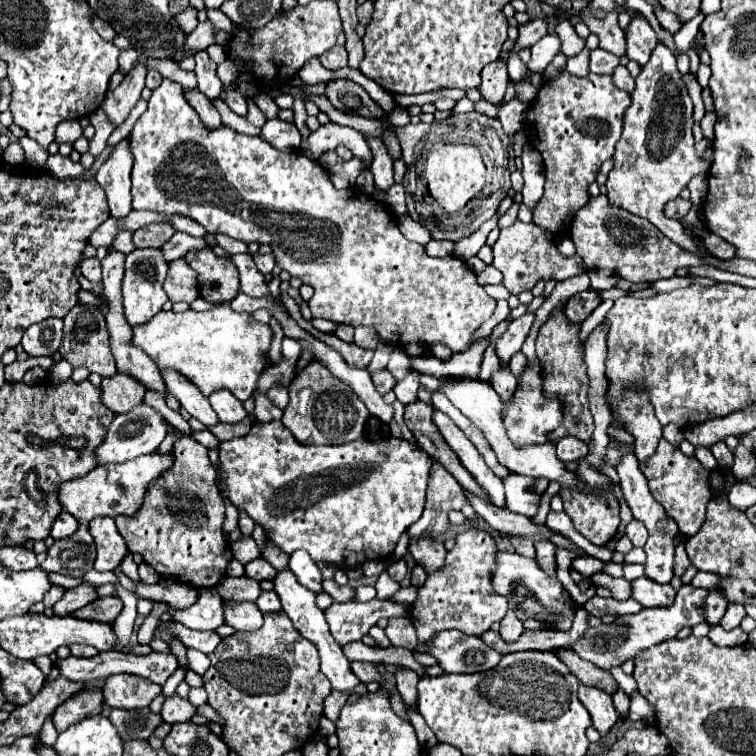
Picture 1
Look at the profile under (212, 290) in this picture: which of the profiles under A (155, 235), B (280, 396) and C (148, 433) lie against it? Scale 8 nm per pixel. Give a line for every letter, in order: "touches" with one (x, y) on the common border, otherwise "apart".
A: apart
B: apart
C: apart

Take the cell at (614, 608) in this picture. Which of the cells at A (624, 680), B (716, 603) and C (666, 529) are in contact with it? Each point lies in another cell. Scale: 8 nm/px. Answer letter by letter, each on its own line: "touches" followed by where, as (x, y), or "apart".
A: apart
B: apart
C: apart

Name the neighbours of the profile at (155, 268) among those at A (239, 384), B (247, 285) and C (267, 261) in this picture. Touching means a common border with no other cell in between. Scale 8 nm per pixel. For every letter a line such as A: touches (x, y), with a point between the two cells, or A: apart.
A: touches (148, 320)
B: apart
C: apart

